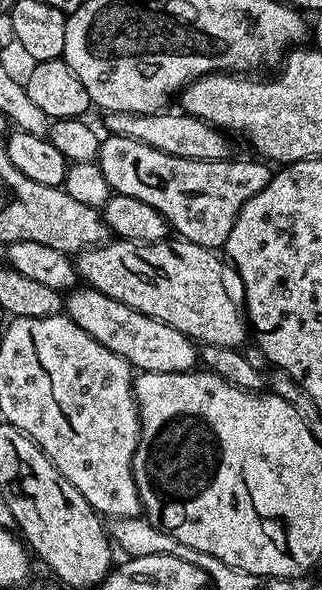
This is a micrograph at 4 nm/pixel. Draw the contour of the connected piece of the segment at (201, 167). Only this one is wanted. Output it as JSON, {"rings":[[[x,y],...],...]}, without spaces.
{"rings":[[[108,134],[101,139],[98,163],[113,193],[121,192],[130,198],[138,198],[138,202],[154,206],[179,239],[220,250],[226,238],[230,238],[230,230],[234,230],[242,206],[246,206],[246,202],[250,202],[266,182],[270,182],[273,174],[273,169],[263,159],[236,159],[178,158],[154,150],[154,146],[146,146],[146,142]]]}

